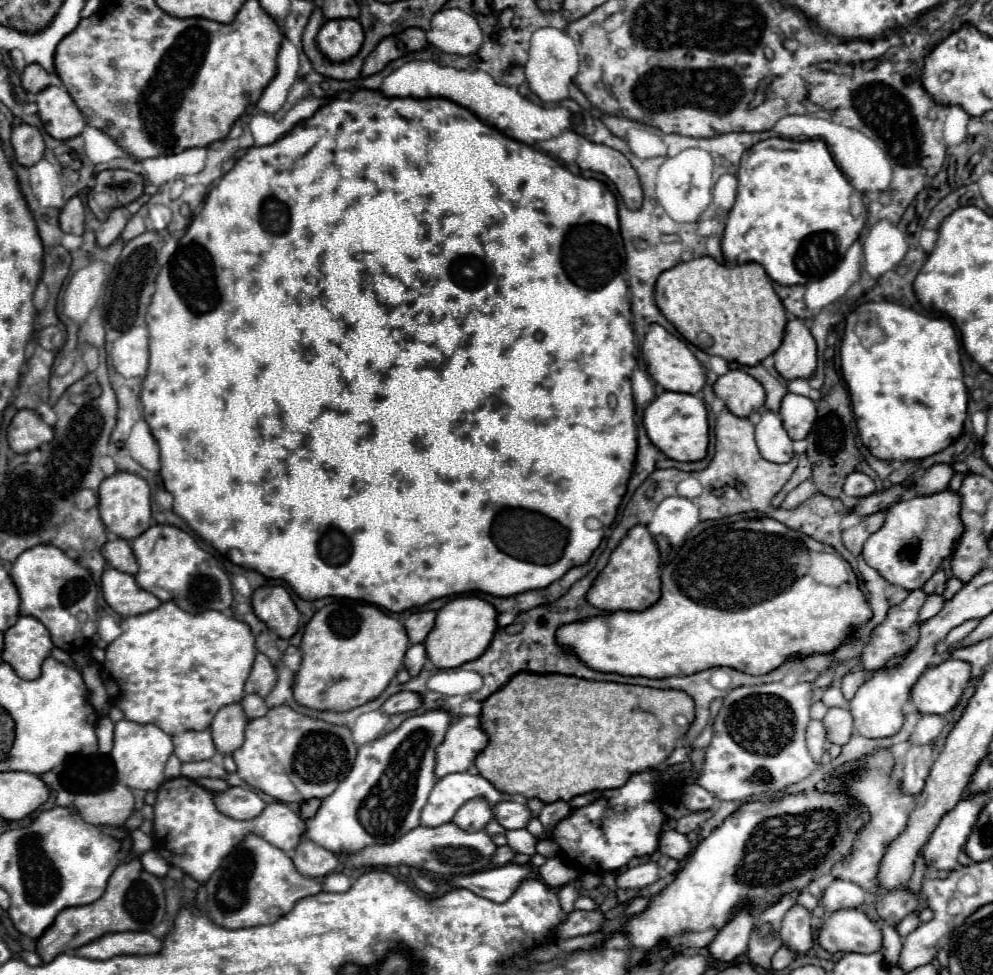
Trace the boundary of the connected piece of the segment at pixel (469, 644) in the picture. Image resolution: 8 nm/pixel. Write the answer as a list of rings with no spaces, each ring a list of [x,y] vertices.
[[[477,596],[455,598],[437,612],[435,624],[425,640],[427,658],[433,662],[435,668],[441,668],[441,670],[459,668],[461,664],[475,660],[477,656],[481,656],[481,652],[485,652],[485,648],[489,646],[489,640],[493,638],[495,628],[497,628],[497,612],[489,602]]]

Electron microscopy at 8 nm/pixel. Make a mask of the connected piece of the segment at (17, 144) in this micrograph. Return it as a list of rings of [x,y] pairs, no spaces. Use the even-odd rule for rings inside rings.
[[[17,126],[13,128],[13,134],[11,134],[11,144],[13,144],[13,150],[15,150],[15,158],[21,166],[33,166],[35,162],[39,162],[43,158],[43,150],[45,150],[45,144],[43,144],[43,138],[41,138],[41,132],[33,126]]]

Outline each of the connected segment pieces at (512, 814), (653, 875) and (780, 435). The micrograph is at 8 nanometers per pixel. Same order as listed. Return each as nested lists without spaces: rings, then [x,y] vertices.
[[[503,800],[493,806],[493,816],[505,830],[511,830],[511,828],[525,828],[531,818],[531,812],[525,804]]]
[[[647,862],[647,864],[637,864],[631,866],[627,870],[621,870],[617,874],[617,888],[645,888],[649,884],[653,884],[659,878],[659,868],[655,862]]]
[[[769,410],[761,412],[761,420],[755,426],[755,440],[761,456],[775,464],[787,464],[793,458],[793,442],[787,436],[779,414]]]

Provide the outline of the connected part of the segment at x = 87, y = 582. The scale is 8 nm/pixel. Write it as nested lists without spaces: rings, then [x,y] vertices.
[[[41,544],[25,550],[13,562],[9,576],[13,576],[21,596],[19,612],[23,616],[37,616],[37,620],[41,620],[41,624],[45,624],[49,630],[53,646],[73,654],[83,648],[97,632],[97,584],[93,582],[91,572],[79,560],[71,560],[55,546]]]

